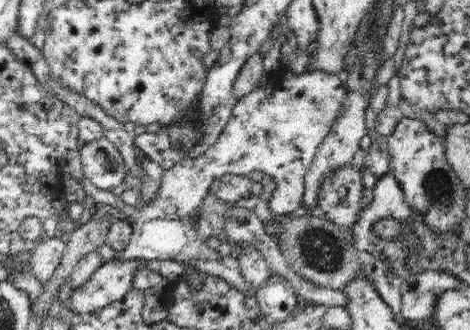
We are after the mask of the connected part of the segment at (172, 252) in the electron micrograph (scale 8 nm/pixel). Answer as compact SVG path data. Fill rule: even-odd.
M353 52L344 58L344 66L338 72L322 72L321 70L310 70L306 68L301 73L292 71L280 74L280 82L276 88L276 76L270 77L270 84L262 85L238 98L234 105L230 120L216 139L216 142L206 149L206 152L196 158L186 158L182 162L176 163L172 168L165 169L160 180L158 194L153 201L139 206L138 214L131 222L133 232L130 243L125 250L117 251L117 256L111 262L130 262L139 260L151 262L154 265L165 267L171 270L178 270L182 266L194 267L206 276L214 276L228 282L233 288L245 294L252 294L250 285L246 283L241 272L238 260L233 249L222 247L218 244L205 243L196 230L194 224L188 217L196 213L202 194L206 194L210 182L222 174L249 174L252 171L260 170L264 174L274 178L276 183L275 191L269 198L269 207L275 215L291 217L295 214L296 208L302 202L302 192L304 192L304 176L314 160L319 144L330 132L331 126L336 122L343 109L343 100L349 93L348 77L351 66L356 62L357 55Z

